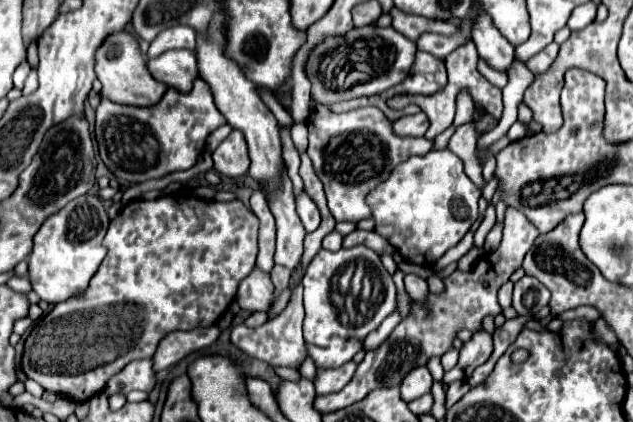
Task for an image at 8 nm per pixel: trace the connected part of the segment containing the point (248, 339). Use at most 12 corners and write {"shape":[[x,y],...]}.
{"shape":[[303,285],[273,321],[233,327],[231,343],[271,367],[299,369]]}

